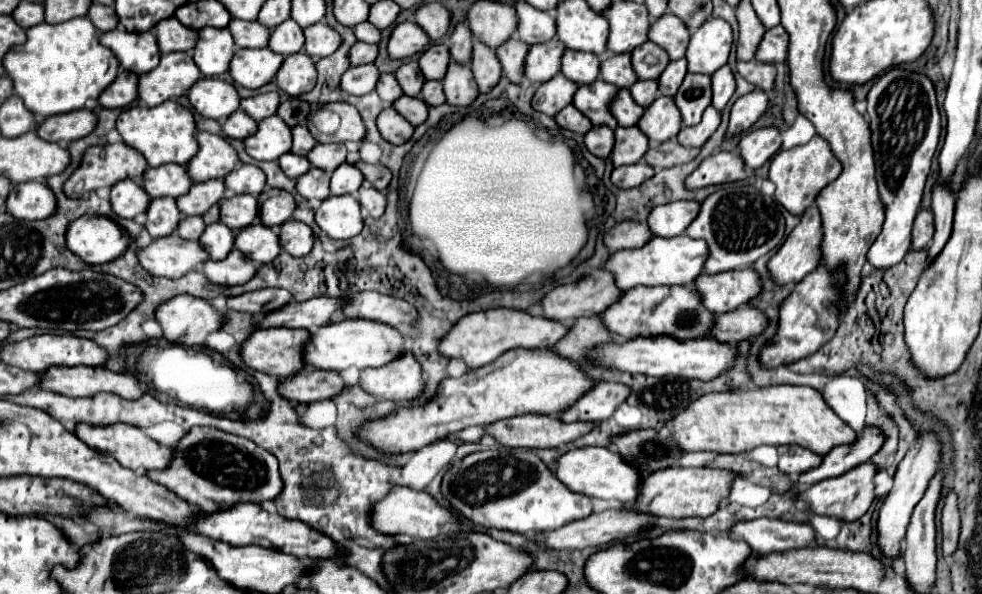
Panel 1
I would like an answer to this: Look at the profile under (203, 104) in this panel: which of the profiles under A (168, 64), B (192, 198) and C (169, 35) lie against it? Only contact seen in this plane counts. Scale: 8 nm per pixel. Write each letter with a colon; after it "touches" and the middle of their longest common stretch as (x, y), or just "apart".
A: touches (192, 85)
B: apart
C: apart

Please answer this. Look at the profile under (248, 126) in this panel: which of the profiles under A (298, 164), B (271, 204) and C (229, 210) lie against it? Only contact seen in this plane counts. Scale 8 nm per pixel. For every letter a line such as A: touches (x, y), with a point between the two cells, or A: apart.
A: apart
B: apart
C: apart

